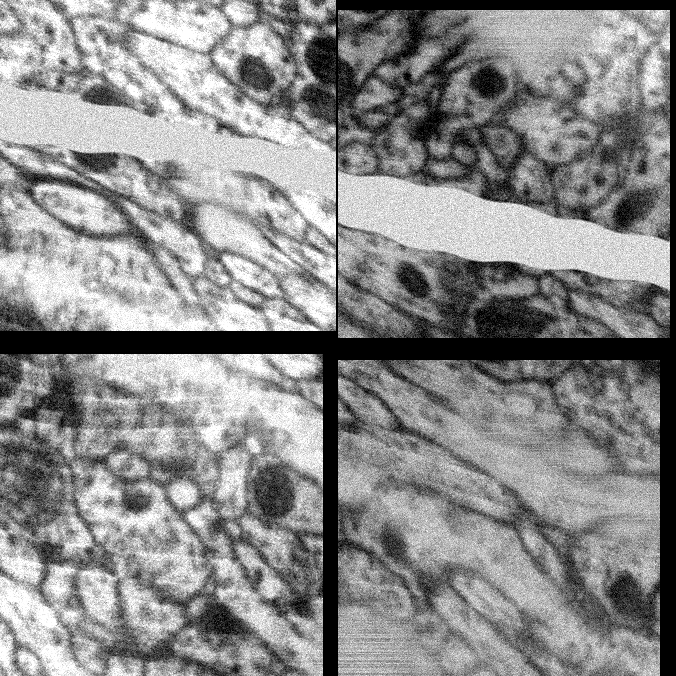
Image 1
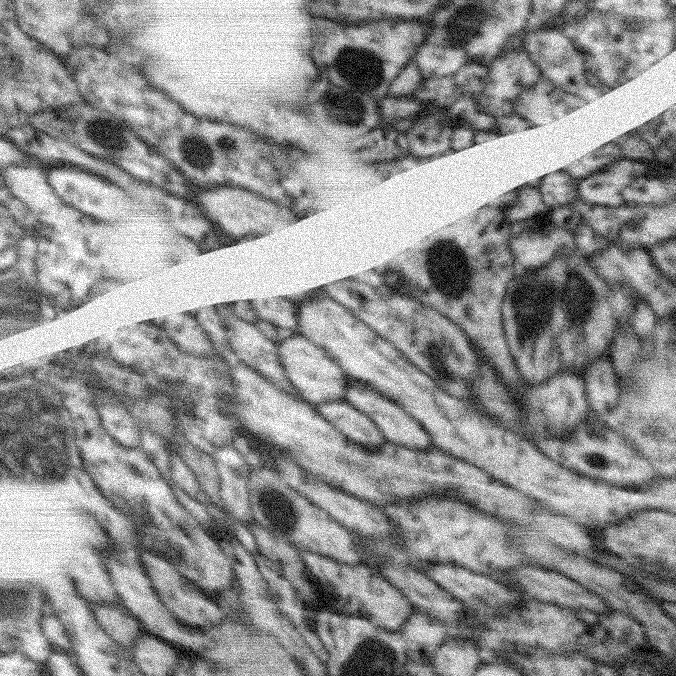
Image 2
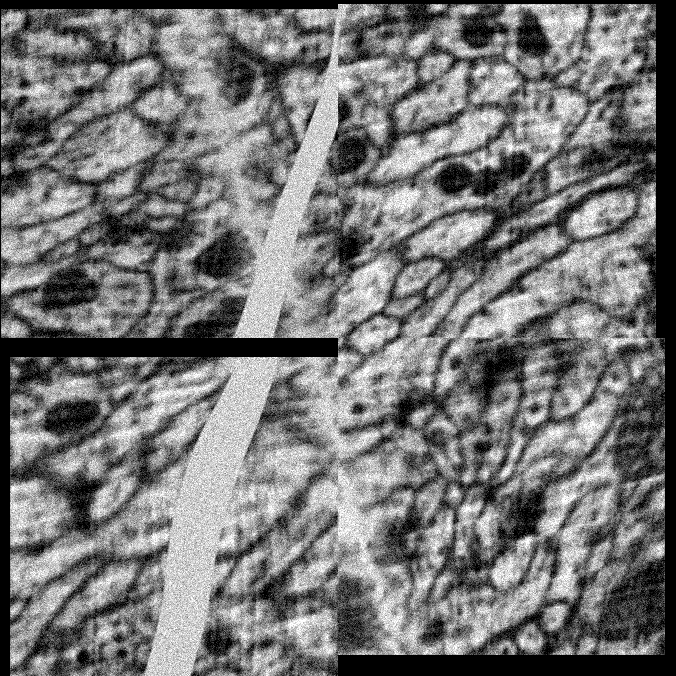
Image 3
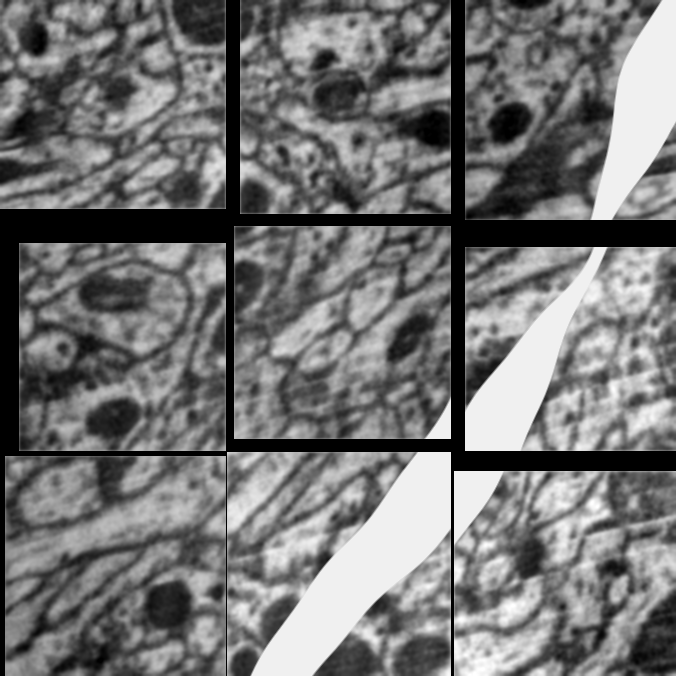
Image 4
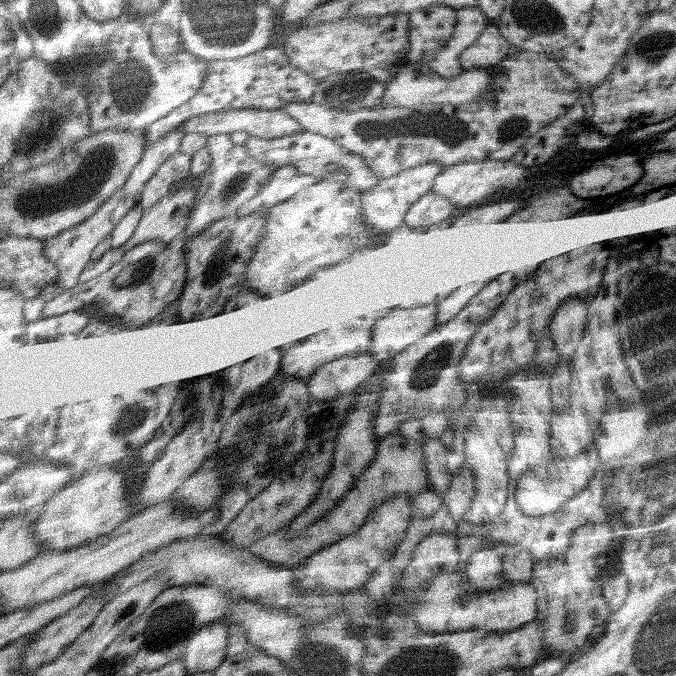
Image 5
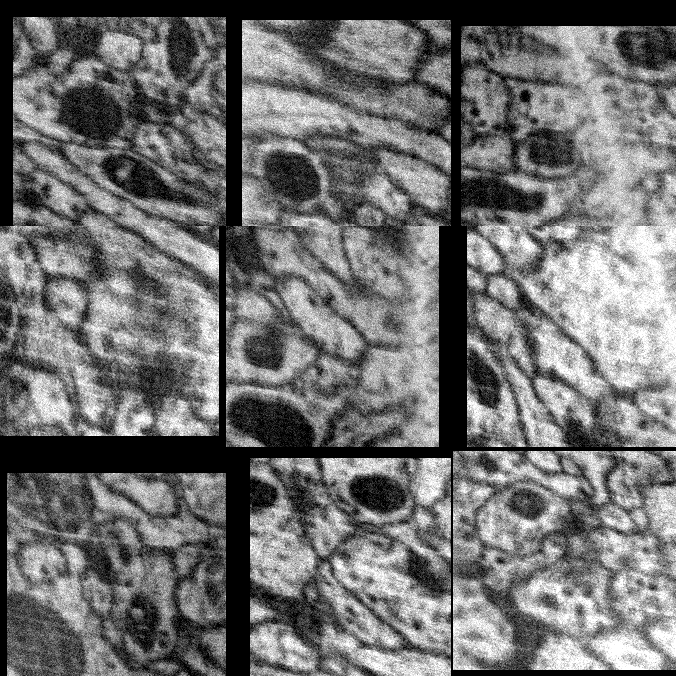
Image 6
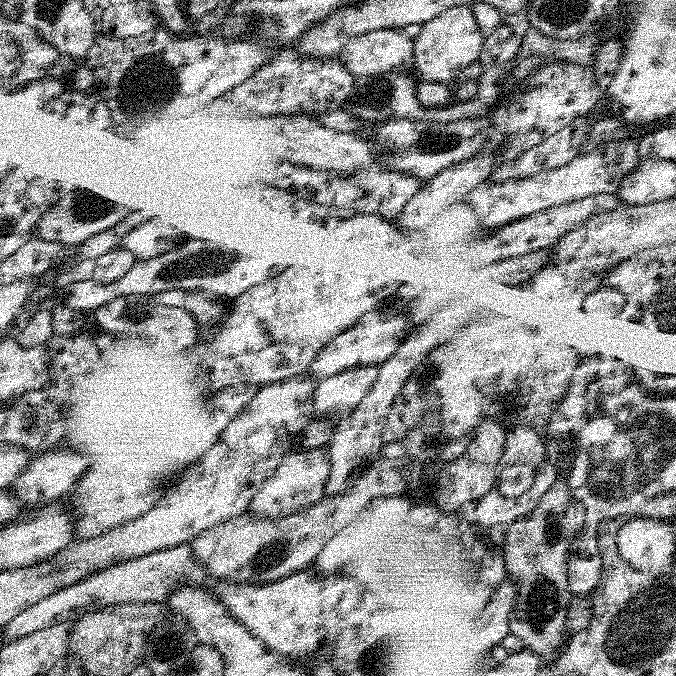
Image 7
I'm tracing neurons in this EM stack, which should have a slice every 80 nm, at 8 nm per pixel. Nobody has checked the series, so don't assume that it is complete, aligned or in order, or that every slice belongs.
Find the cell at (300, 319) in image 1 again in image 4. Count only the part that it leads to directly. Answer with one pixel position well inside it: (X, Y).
(374, 290)

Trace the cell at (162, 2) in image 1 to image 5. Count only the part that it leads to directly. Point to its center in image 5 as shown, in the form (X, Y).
(491, 46)

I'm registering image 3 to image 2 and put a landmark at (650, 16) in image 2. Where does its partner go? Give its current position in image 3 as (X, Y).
(14, 58)

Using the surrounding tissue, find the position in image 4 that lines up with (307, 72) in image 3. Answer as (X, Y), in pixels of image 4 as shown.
(299, 18)

